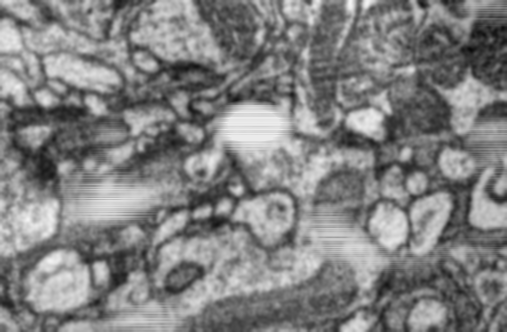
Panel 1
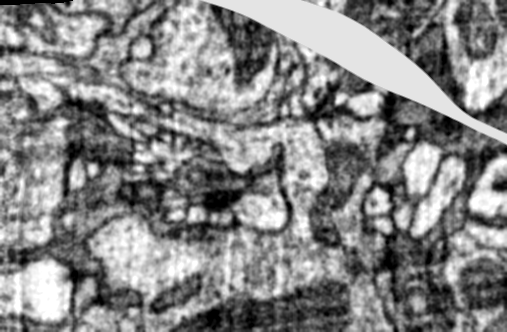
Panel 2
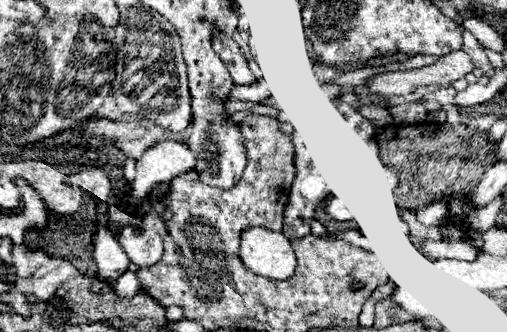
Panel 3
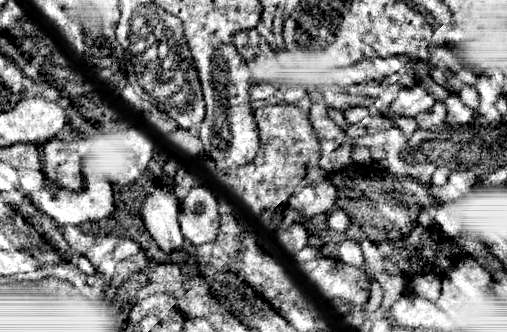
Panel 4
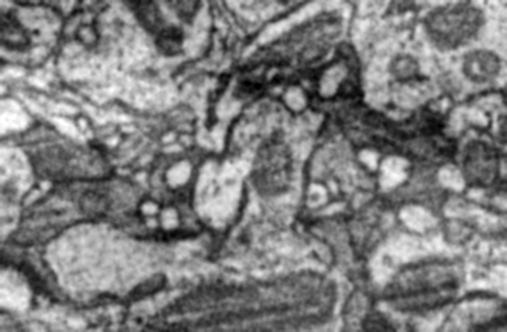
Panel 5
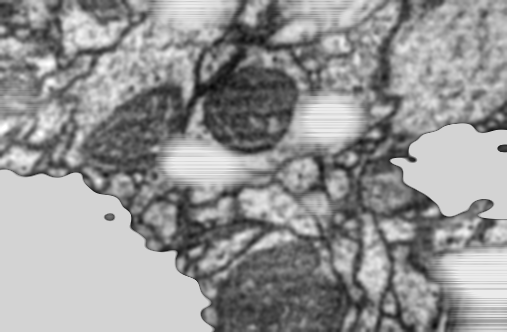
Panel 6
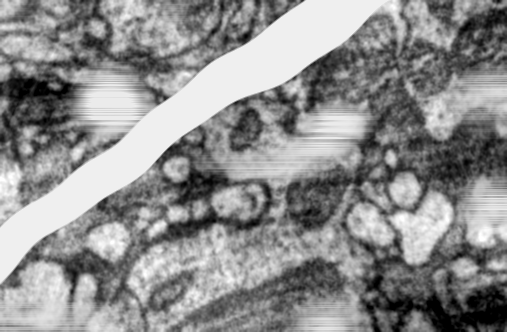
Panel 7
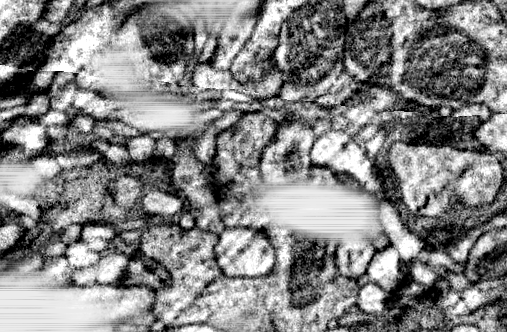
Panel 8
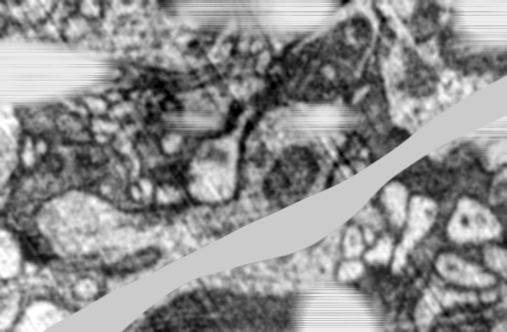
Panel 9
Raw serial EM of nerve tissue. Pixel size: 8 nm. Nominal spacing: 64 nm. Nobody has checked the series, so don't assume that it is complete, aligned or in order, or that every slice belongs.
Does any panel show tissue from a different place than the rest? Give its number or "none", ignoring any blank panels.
6

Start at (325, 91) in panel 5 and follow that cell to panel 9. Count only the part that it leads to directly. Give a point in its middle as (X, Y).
(358, 96)

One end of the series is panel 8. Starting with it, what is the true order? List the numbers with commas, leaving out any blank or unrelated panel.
8, 3, 4, 1, 7, 2, 9, 5

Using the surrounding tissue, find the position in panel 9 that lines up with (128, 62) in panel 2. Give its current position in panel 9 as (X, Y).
(80, 26)

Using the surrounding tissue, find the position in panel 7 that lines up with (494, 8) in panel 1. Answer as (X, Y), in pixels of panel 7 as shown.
(480, 16)

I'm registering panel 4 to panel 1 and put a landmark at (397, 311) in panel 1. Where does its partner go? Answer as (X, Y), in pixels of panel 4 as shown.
(162, 328)

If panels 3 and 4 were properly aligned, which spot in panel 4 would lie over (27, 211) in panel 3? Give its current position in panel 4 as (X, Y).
(88, 191)

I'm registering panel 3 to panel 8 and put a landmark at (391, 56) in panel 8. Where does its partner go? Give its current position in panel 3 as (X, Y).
(62, 83)

